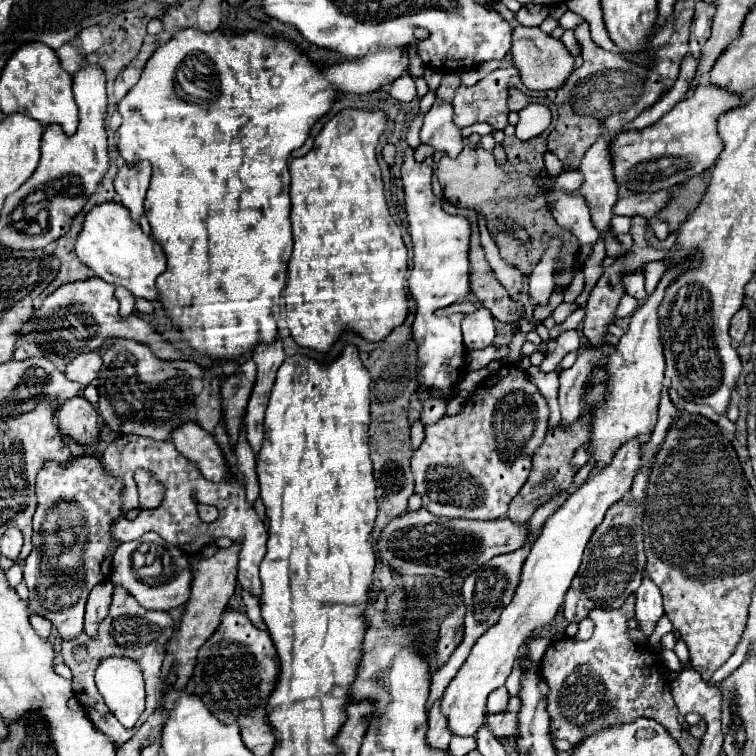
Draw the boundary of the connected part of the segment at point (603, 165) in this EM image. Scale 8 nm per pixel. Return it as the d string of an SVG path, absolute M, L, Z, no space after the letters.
M615 134L599 136L599 140L585 152L581 162L581 172L585 176L585 184L577 190L589 204L591 218L595 228L601 234L607 234L607 226L611 226L613 206L617 202L617 184L611 172L611 154L609 146Z

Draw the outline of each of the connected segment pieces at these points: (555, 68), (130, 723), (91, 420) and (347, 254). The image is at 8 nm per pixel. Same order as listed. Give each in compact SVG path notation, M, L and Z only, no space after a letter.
M515 26L511 56L513 56L513 66L519 70L519 76L523 78L523 84L529 90L557 90L557 88L561 88L563 80L567 80L567 76L573 72L573 66L575 66L575 58L567 52L563 42L541 32L541 28Z
M121 656L103 658L95 672L95 682L107 708L131 730L145 710L145 688L139 662Z
M71 398L67 400L55 414L57 426L69 434L71 440L79 442L85 448L91 448L97 444L99 438L99 430L97 430L97 422L99 422L99 414L97 410L83 398Z
M345 110L323 126L309 154L295 158L289 164L295 246L289 260L289 280L285 288L287 326L299 346L321 354L327 354L347 330L371 342L385 340L387 334L403 324L409 314L405 290L407 248L401 230L387 210L381 170L375 156L385 124L387 120L381 110Z

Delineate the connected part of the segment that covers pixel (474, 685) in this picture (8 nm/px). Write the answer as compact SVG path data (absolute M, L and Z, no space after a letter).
M629 440L615 452L611 464L589 476L575 492L569 494L569 500L563 502L563 508L551 514L551 520L547 520L543 526L543 532L533 542L531 552L523 564L521 582L513 602L503 610L501 620L475 642L463 668L457 672L443 694L443 716L447 716L447 724L451 724L451 734L475 736L475 730L485 724L487 696L505 684L517 658L521 656L521 648L533 636L533 632L555 618L559 606L563 604L565 592L569 590L571 580L581 566L583 550L591 538L591 532L595 532L597 524L603 522L605 512L631 490L635 474L641 466L643 444L639 440Z

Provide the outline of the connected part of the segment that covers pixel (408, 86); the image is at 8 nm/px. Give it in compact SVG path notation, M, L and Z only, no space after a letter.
M411 76L397 78L389 88L389 96L393 96L397 102L411 102L415 98L415 80Z

